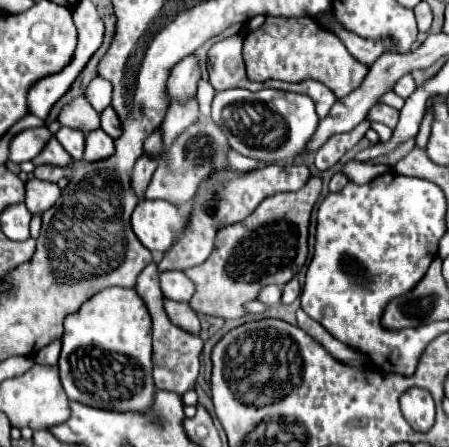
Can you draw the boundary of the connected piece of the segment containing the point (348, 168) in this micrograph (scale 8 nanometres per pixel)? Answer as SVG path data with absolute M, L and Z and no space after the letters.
M348 161L342 167L342 173L348 177L348 181L356 183L356 185L366 185L372 179L376 179L378 175L384 175L388 171L386 165L378 165L378 163L358 163L358 161Z

